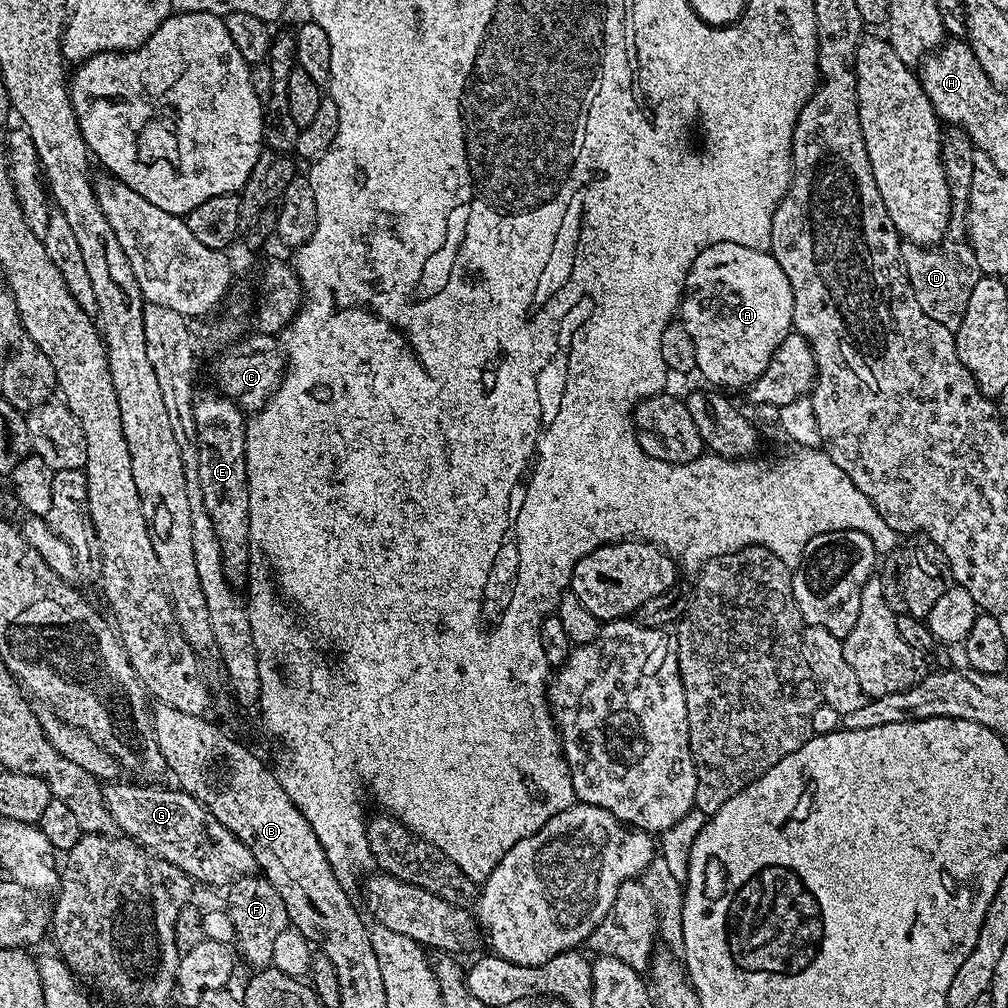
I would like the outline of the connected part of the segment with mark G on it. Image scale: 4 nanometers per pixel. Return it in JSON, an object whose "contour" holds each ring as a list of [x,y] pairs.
{"contour":[[[108,782],[103,785],[104,806],[108,810],[111,823],[116,824],[121,833],[135,840],[142,848],[147,848],[154,856],[178,866],[193,881],[204,884],[233,884],[238,878],[253,875],[257,871],[256,859],[242,841],[218,818],[206,811],[203,804],[189,792],[181,792],[175,787],[149,786],[143,782]]]}

